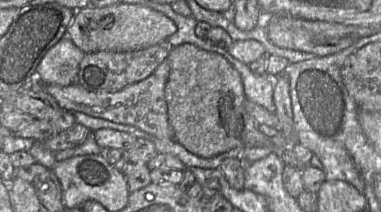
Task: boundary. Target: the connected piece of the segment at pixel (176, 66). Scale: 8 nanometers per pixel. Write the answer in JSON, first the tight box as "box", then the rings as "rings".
{"box":[165,44,307,171],"rings":[[[193,44],[174,47],[166,59],[170,73],[165,99],[174,140],[188,152],[201,158],[213,158],[233,149],[269,148],[283,162],[302,171],[307,167],[295,156],[293,147],[283,135],[266,136],[245,109],[246,95],[240,73],[222,55]]]}

